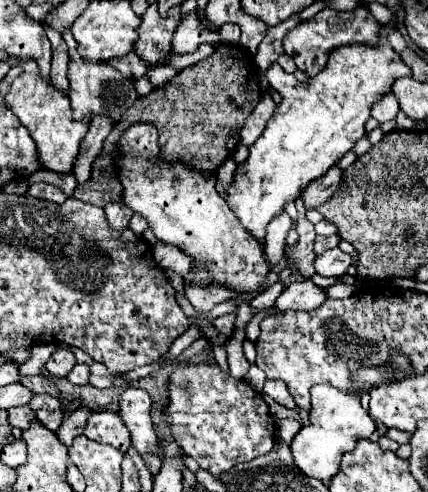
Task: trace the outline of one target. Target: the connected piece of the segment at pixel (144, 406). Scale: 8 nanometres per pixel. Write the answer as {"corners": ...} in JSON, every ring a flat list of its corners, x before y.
{"corners":[[126,387,122,397,120,397,120,417,126,423,132,445,138,451,138,455,144,459,144,465,148,467,150,475,158,475,162,469,162,459,158,459,154,451,158,451,158,437,152,427,152,417,150,417,150,407,152,401,144,389,136,387]]}

